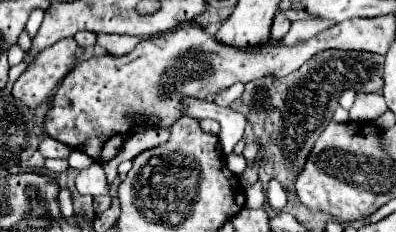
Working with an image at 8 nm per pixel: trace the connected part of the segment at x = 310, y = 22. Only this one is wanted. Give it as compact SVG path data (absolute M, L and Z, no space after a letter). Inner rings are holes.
M306 17L306 19L298 19L298 21L294 21L292 23L292 27L290 27L290 31L288 31L288 35L286 35L286 43L294 43L294 41L298 41L298 39L310 39L310 37L314 37L316 33L320 33L320 31L324 31L324 29L328 29L328 27L332 27L332 25L336 25L334 21L324 21L324 19L320 19L320 17Z

